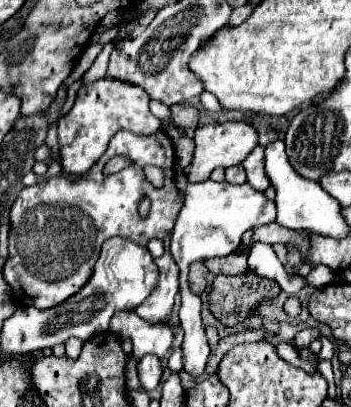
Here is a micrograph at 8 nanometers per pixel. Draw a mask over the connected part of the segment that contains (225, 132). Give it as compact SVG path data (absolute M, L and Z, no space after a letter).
M225 122L225 124L207 124L197 128L195 132L195 158L191 162L189 180L191 182L203 182L209 180L211 172L215 168L227 168L241 164L251 150L257 146L257 130L247 122Z

